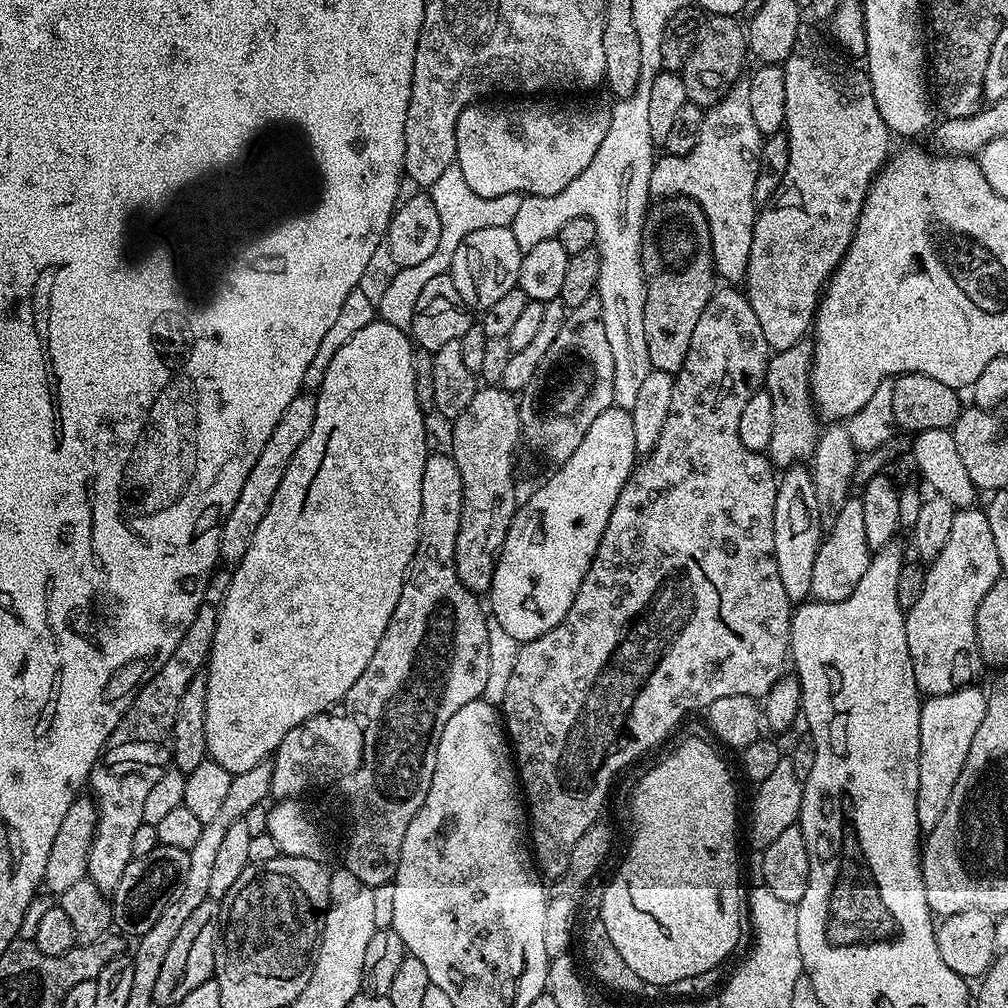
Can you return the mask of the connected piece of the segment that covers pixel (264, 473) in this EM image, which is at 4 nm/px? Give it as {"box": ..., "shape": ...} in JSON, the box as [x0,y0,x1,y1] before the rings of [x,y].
{"box":[220,394,316,566],"shape":[[[301,394],[286,406],[282,418],[278,418],[278,426],[274,426],[274,434],[266,438],[266,446],[262,446],[262,454],[258,454],[258,462],[250,469],[250,478],[242,485],[242,494],[238,494],[238,502],[234,502],[234,510],[225,518],[220,539],[220,560],[225,565],[235,566],[246,554],[250,546],[250,538],[254,530],[258,530],[258,522],[270,510],[270,502],[274,502],[274,490],[278,490],[278,482],[282,482],[282,474],[286,474],[286,466],[290,466],[290,458],[306,442],[310,429],[314,427],[316,413],[316,397],[312,394]]]}

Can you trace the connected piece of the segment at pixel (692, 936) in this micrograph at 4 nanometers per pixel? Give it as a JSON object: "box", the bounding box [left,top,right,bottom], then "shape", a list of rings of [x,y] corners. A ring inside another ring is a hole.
{"box":[599,740,742,985],"shape":[[[684,740],[661,764],[656,764],[636,784],[632,792],[632,841],[628,844],[628,853],[620,864],[620,869],[612,876],[612,881],[604,888],[604,897],[600,900],[599,923],[606,926],[610,942],[614,942],[622,962],[644,980],[645,985],[680,984],[683,980],[692,980],[711,968],[716,968],[736,948],[740,940],[740,912],[742,916],[742,892],[740,896],[740,856],[736,853],[736,788],[732,785],[732,776],[728,773],[728,764],[704,740]]]}

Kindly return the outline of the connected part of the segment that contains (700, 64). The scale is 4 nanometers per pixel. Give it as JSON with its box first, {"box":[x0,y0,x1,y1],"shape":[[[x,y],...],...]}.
{"box":[678,15,749,110],"shape":[[[709,15],[703,21],[694,50],[686,58],[678,75],[684,79],[688,103],[705,110],[712,107],[741,79],[744,59],[749,59],[748,38],[743,23],[736,16]]]}

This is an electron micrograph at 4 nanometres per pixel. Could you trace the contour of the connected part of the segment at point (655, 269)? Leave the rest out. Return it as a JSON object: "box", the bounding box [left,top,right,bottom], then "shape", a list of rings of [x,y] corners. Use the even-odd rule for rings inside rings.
{"box":[640,196,718,372],"shape":[[[673,196],[659,201],[651,209],[646,220],[644,241],[640,243],[640,261],[644,267],[644,285],[648,287],[646,306],[644,307],[644,329],[646,330],[646,354],[653,369],[658,372],[679,372],[686,354],[690,350],[690,338],[706,302],[710,302],[712,293],[717,291],[718,277],[712,266],[712,239],[706,222],[706,214],[698,202],[688,196]]]}

